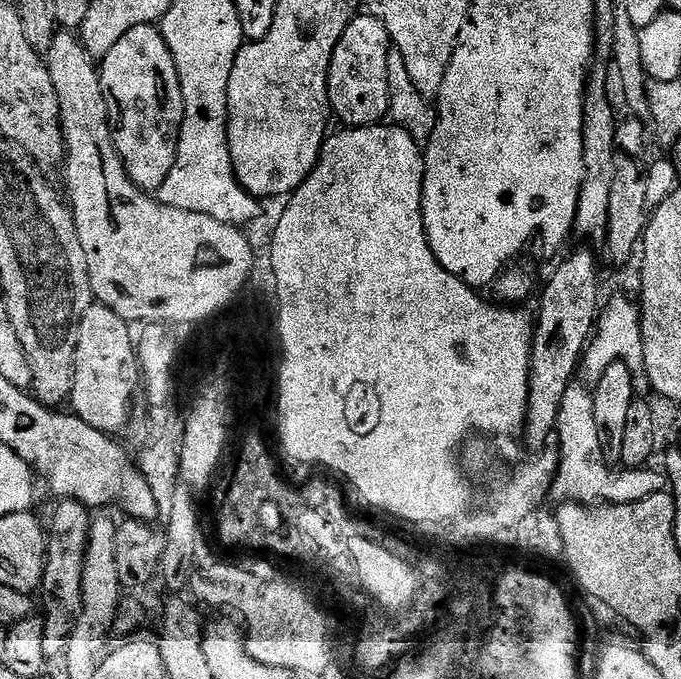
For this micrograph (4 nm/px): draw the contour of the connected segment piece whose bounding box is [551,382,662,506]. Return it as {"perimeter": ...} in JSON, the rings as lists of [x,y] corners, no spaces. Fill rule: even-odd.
{"perimeter":[[[573,382],[566,390],[566,398],[562,398],[556,434],[560,442],[560,465],[557,466],[556,477],[552,484],[551,499],[553,501],[593,506],[619,506],[633,504],[641,496],[661,491],[662,484],[654,473],[644,472],[648,470],[615,472],[604,461],[606,452],[600,446],[598,422],[594,422],[592,392],[584,389],[580,382]]]}

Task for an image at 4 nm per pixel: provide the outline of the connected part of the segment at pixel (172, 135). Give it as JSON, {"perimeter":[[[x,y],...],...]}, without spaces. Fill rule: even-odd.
{"perimeter":[[[139,24],[126,30],[126,34],[122,34],[118,42],[114,42],[110,54],[106,54],[99,61],[98,71],[102,98],[108,111],[108,125],[120,160],[129,178],[139,188],[149,194],[156,194],[174,166],[176,151],[179,148],[180,127],[184,121],[182,86],[178,78],[178,66],[174,66],[174,54],[170,54],[170,46],[166,46],[164,35],[156,24]]]}

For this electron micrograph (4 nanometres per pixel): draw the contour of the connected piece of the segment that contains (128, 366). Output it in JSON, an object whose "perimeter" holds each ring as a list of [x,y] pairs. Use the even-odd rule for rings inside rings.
{"perimeter":[[[93,302],[84,312],[82,326],[78,332],[76,347],[76,369],[72,379],[70,397],[71,411],[100,432],[116,434],[128,420],[128,407],[132,395],[142,384],[140,362],[137,357],[138,344],[132,341],[129,321],[123,320],[114,310],[104,304]]]}

